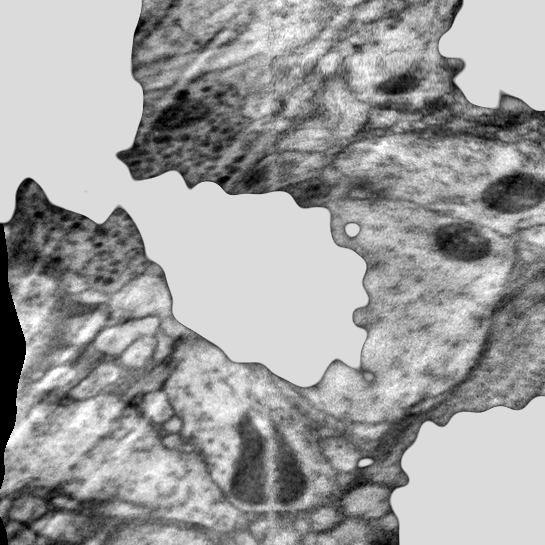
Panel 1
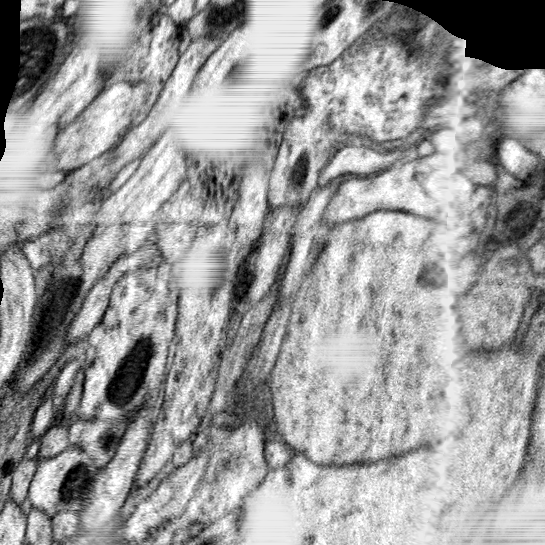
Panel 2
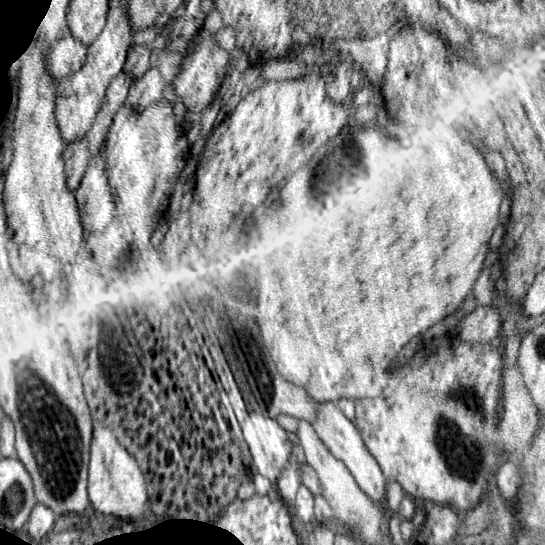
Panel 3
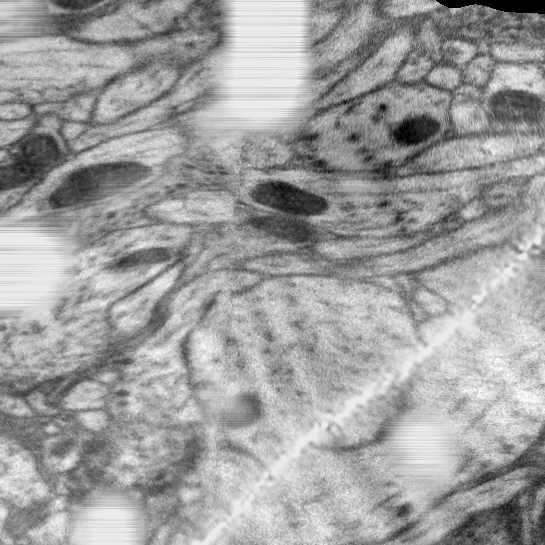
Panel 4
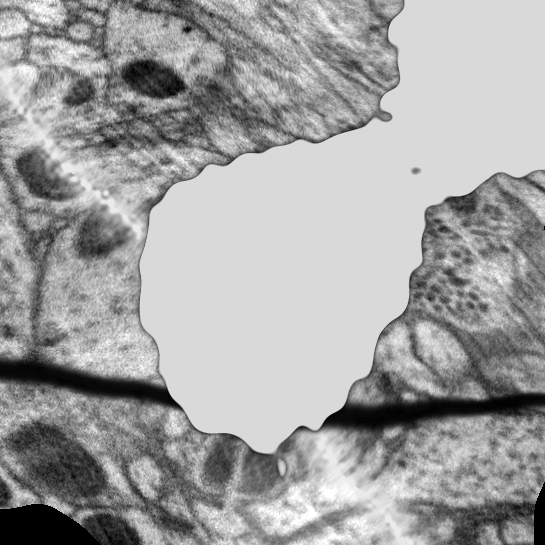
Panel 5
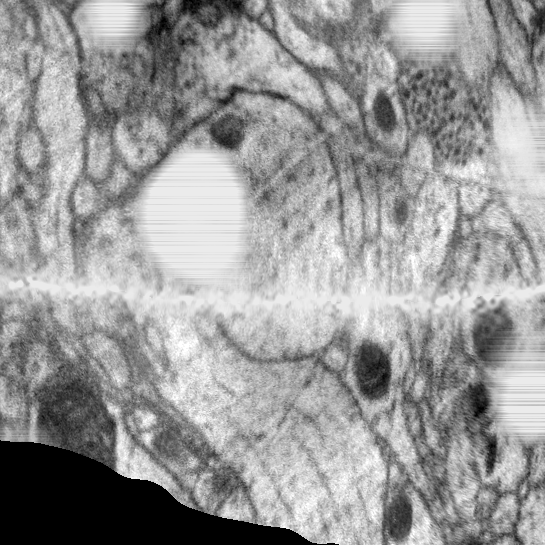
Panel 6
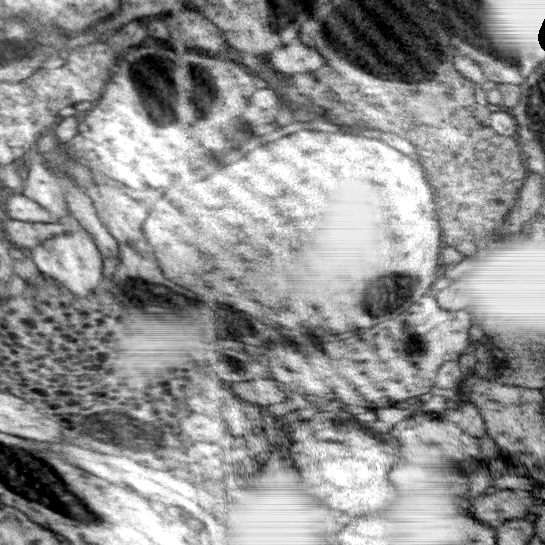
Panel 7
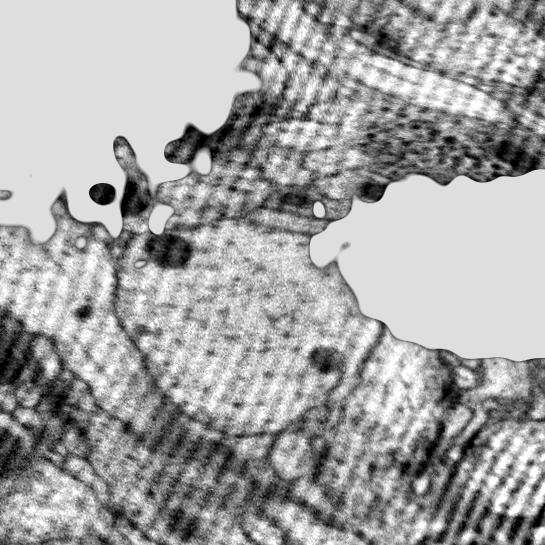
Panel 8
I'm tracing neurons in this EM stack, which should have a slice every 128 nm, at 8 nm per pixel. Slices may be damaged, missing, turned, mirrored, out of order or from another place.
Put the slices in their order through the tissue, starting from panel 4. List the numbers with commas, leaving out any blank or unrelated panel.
4, 2, 6, 8, 5, 1, 7, 3

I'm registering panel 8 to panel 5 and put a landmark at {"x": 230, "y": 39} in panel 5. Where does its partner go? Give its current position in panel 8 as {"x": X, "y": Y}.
{"x": 285, "y": 50}

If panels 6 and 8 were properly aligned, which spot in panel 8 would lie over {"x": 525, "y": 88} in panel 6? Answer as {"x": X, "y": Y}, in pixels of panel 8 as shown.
{"x": 465, "y": 82}

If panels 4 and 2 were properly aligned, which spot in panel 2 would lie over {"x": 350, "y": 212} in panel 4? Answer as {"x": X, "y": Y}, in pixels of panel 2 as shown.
{"x": 210, "y": 332}

